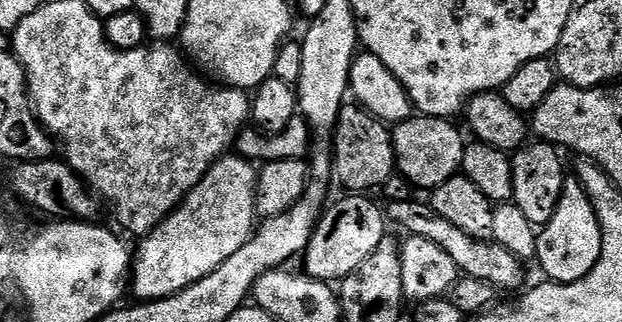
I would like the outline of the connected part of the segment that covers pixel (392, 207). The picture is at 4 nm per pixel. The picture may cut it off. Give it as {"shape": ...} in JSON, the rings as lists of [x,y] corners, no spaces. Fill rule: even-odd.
{"shape":[[[413,199],[404,202],[392,201],[385,205],[384,211],[393,223],[395,220],[400,227],[407,228],[410,236],[424,236],[436,246],[443,248],[456,262],[459,273],[488,282],[496,290],[523,287],[523,285],[521,286],[523,261],[508,254],[508,250],[504,250],[504,246],[495,244],[486,238],[469,236],[464,230],[452,226],[452,222],[436,215],[433,208],[425,203],[422,203],[423,205],[416,203]]]}

